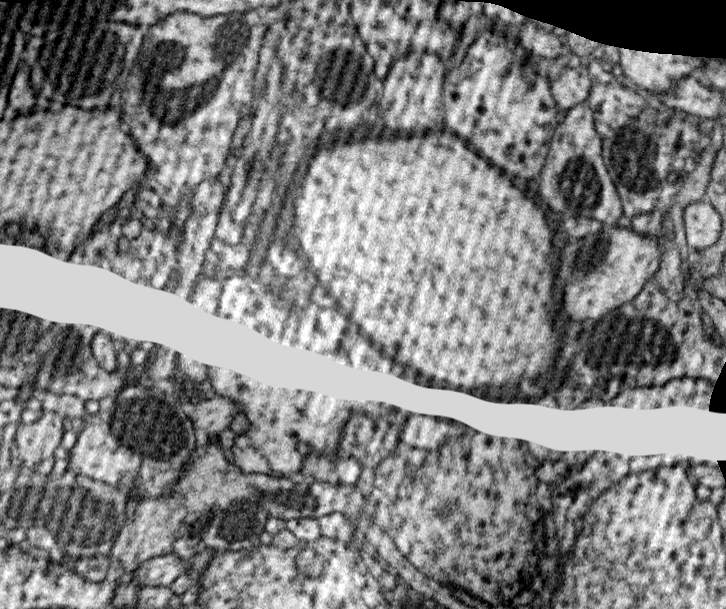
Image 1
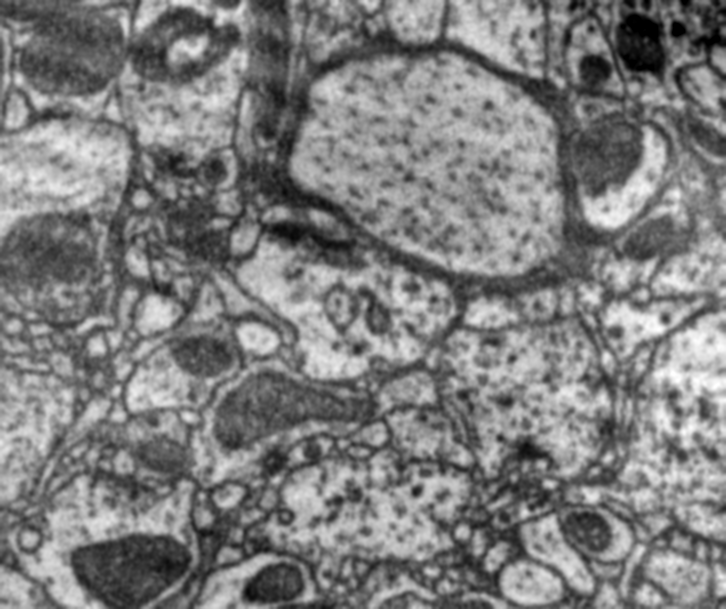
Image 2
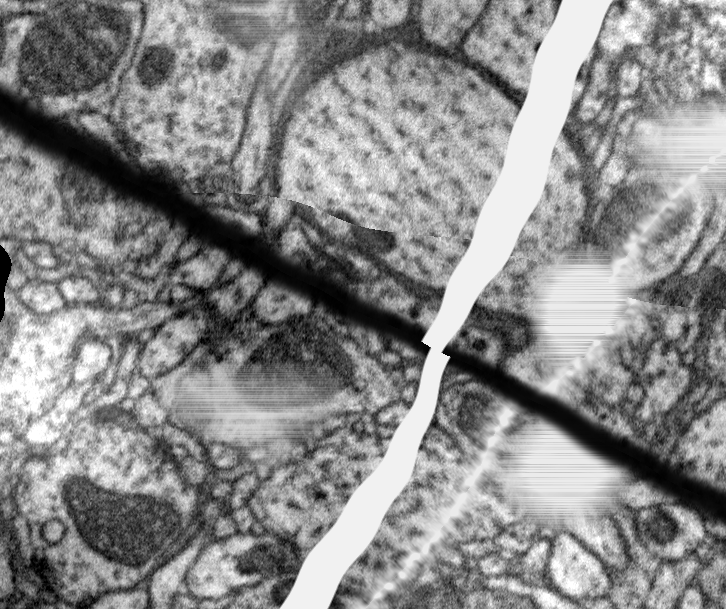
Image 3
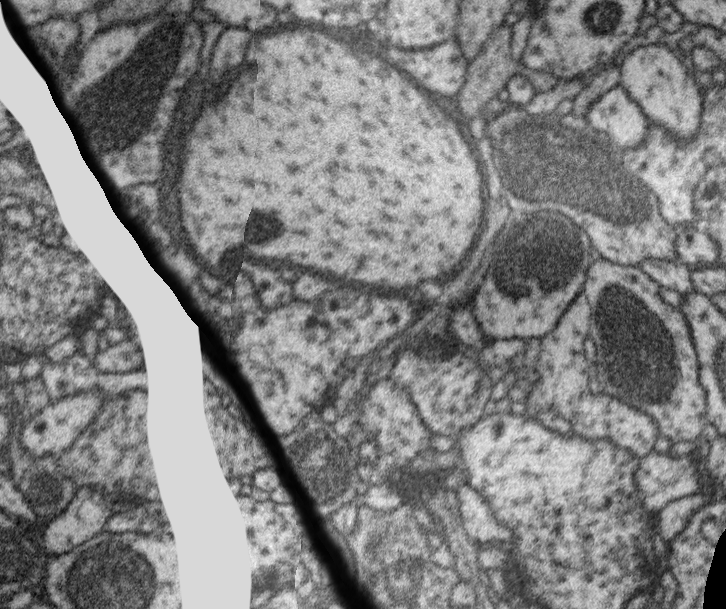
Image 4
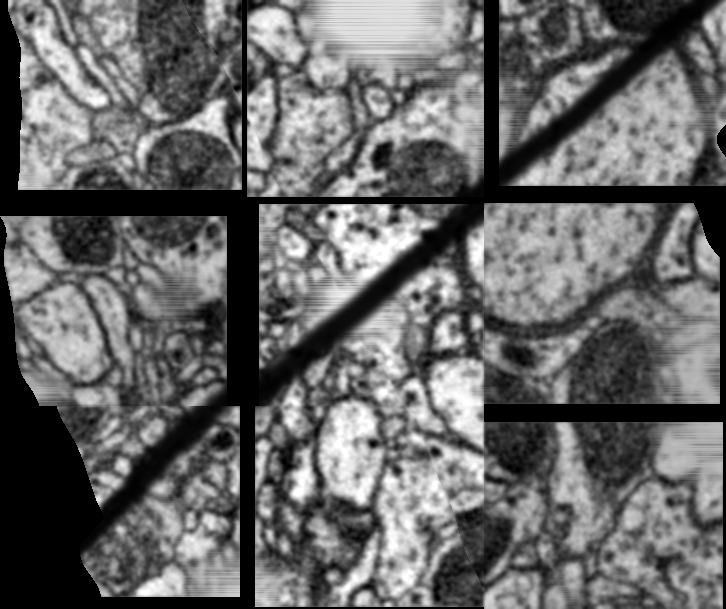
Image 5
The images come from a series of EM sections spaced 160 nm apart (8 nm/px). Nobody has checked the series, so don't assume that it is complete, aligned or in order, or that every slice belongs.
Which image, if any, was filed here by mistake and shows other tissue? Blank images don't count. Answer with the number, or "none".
none

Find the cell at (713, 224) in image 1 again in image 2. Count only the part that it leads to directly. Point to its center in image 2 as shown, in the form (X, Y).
(710, 90)

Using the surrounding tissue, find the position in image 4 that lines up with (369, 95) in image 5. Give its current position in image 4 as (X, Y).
(126, 365)

